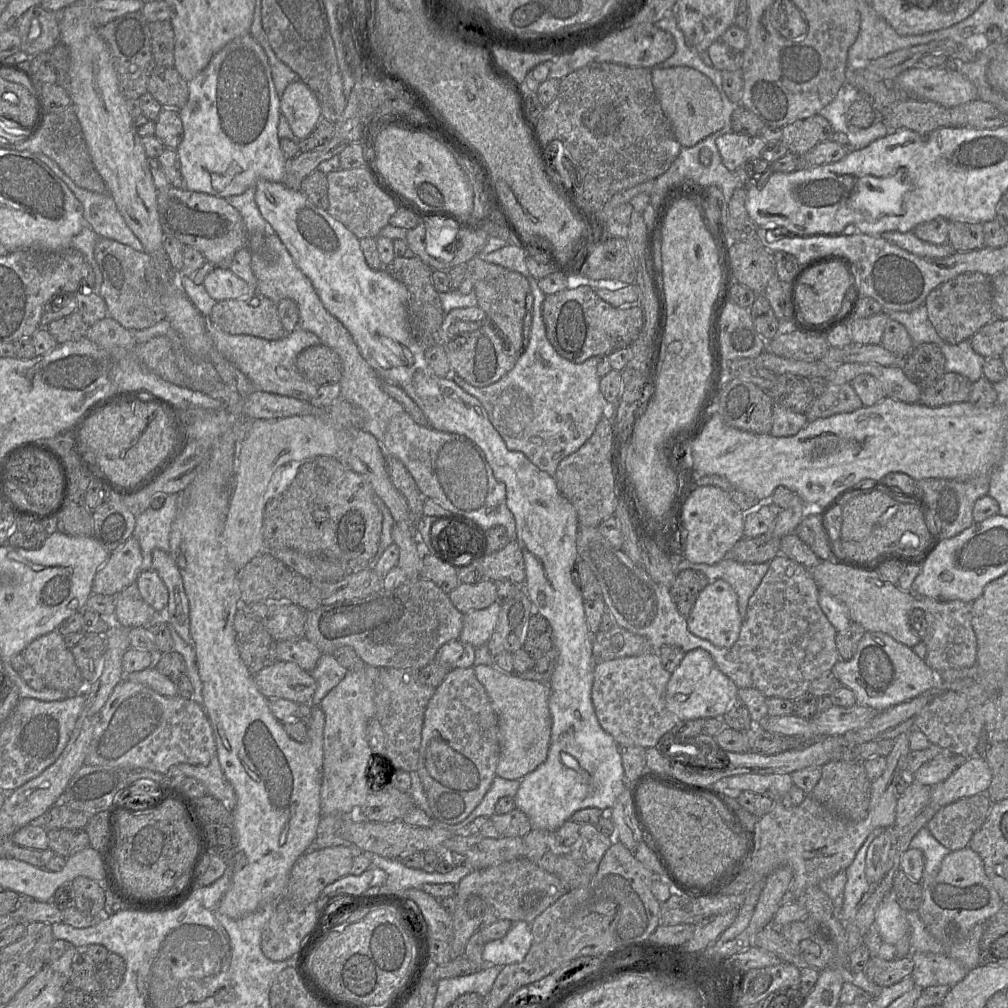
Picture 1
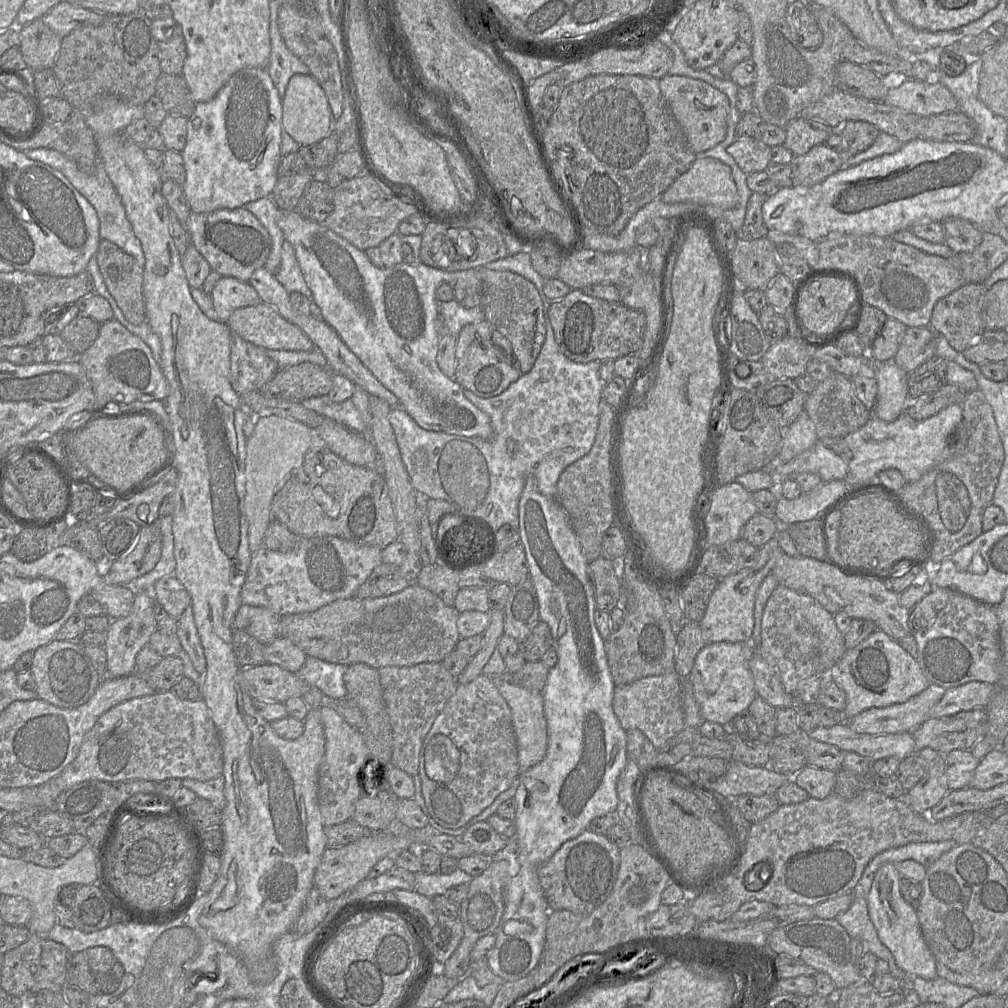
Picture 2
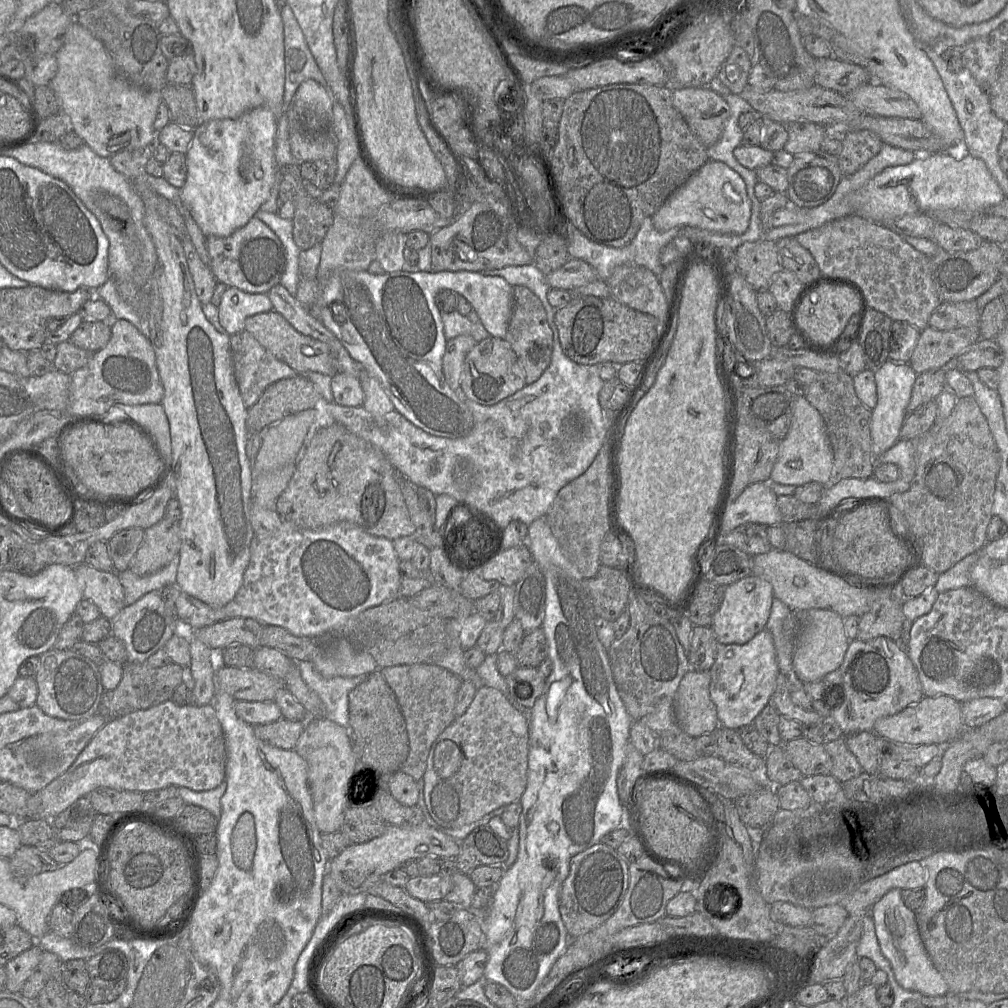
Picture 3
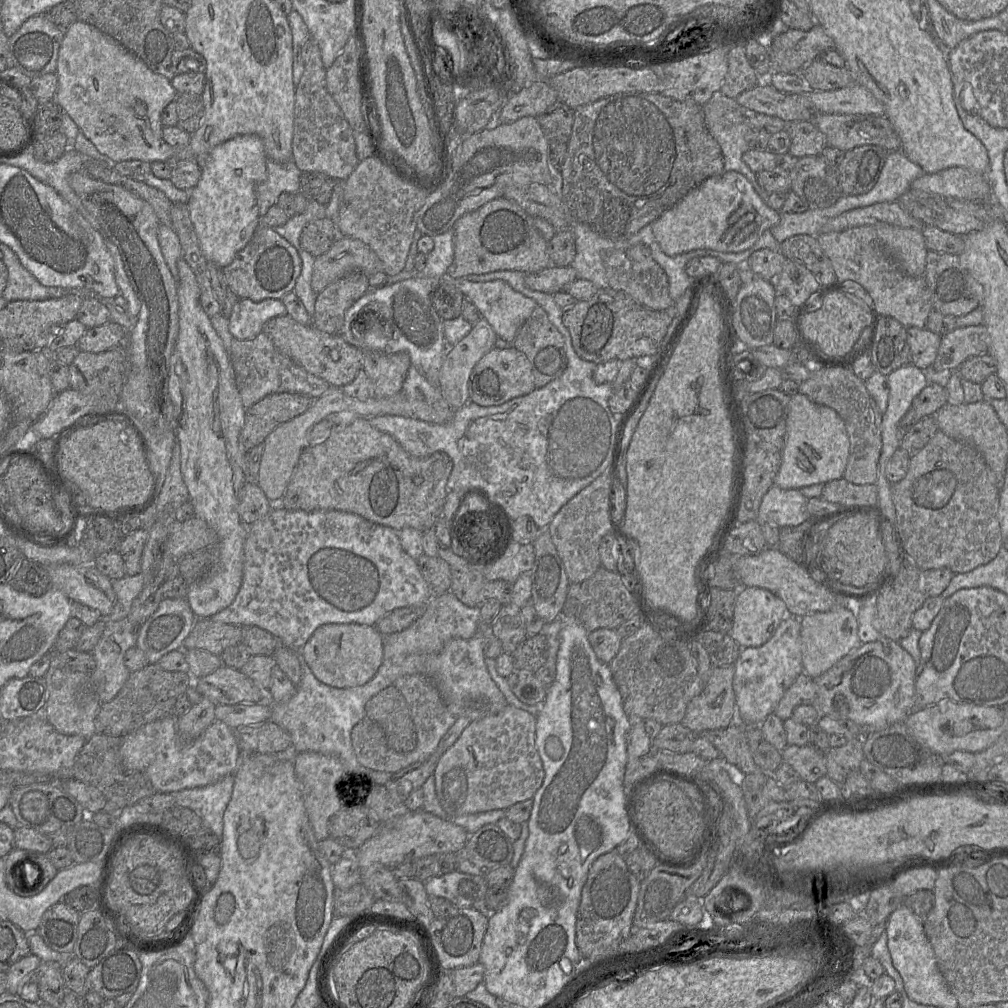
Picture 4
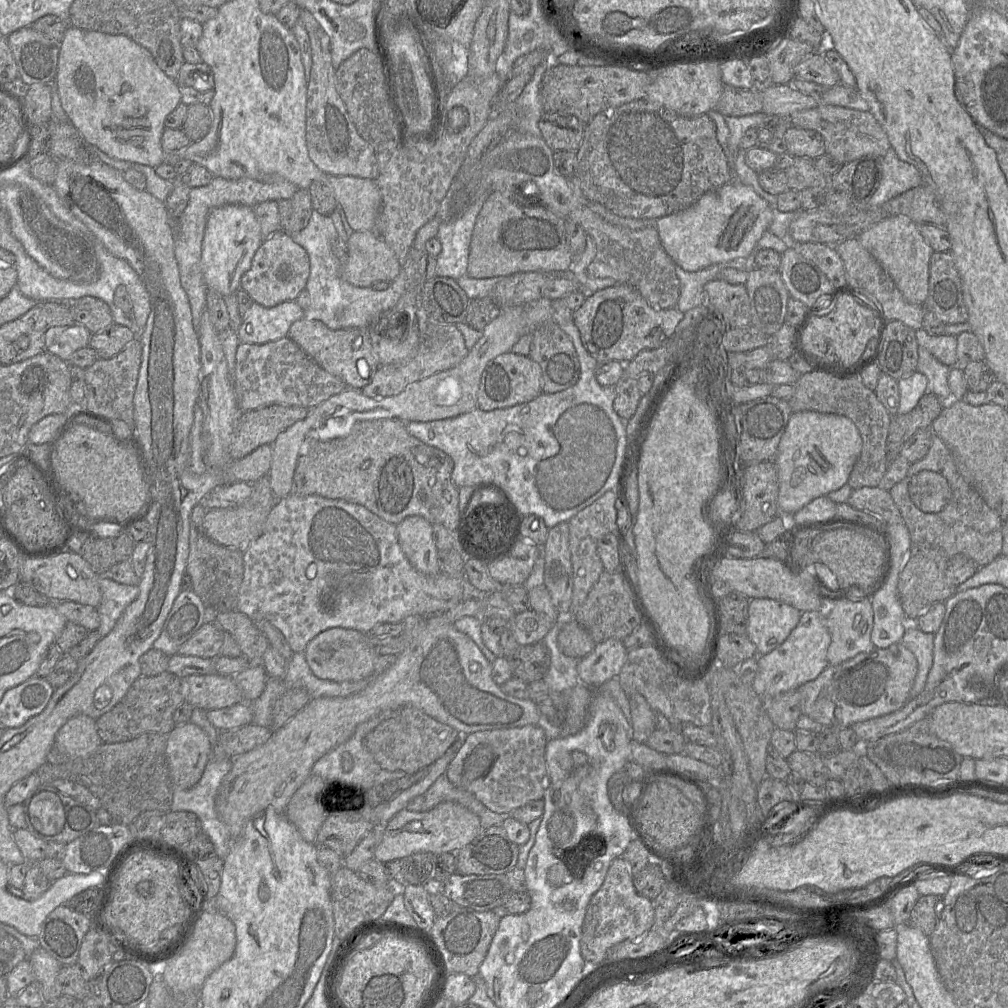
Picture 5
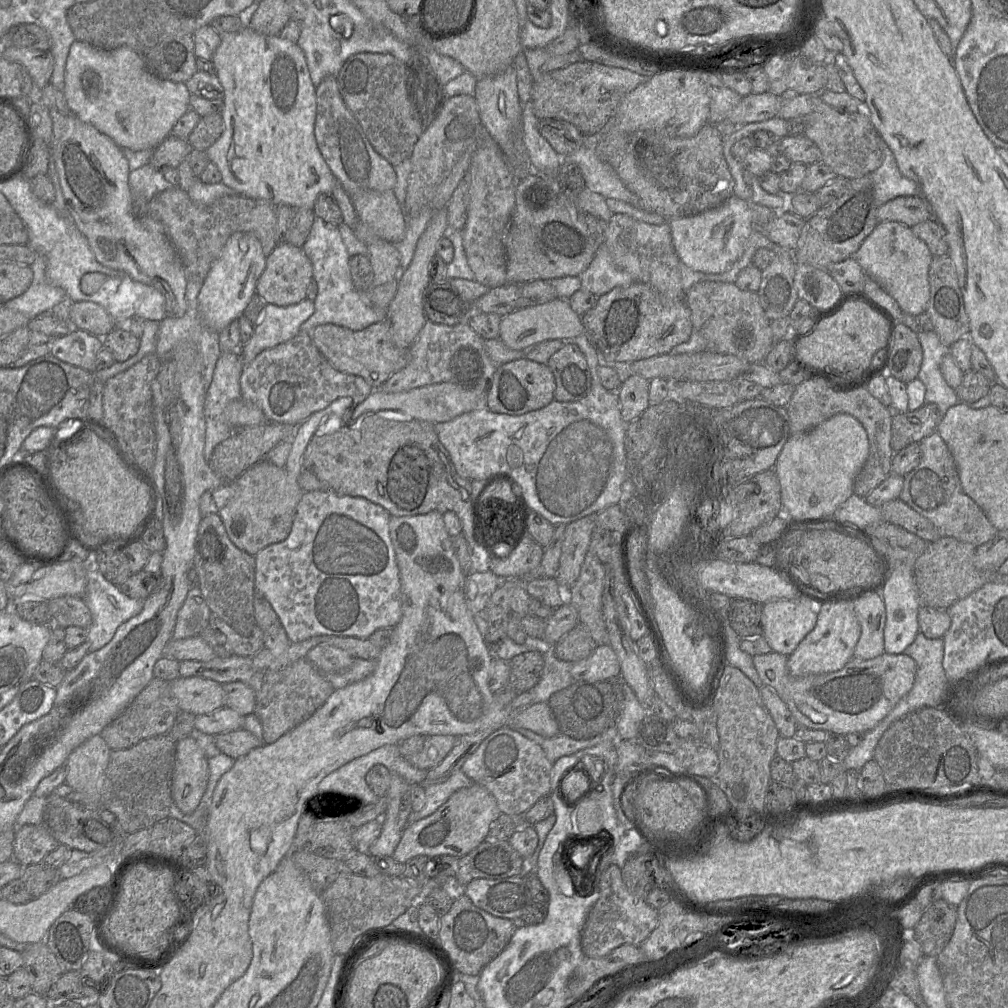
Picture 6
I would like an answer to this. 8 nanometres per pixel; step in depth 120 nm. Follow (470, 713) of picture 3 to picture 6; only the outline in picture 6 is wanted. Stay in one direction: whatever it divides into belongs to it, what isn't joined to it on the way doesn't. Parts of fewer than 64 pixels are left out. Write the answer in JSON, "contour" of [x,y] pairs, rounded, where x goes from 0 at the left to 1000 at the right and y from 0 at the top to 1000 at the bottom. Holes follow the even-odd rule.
{"contour":[[[498,721],[485,729],[462,753],[457,764],[482,781],[499,808],[521,808],[537,791],[547,786],[548,758],[532,736],[511,723]]]}

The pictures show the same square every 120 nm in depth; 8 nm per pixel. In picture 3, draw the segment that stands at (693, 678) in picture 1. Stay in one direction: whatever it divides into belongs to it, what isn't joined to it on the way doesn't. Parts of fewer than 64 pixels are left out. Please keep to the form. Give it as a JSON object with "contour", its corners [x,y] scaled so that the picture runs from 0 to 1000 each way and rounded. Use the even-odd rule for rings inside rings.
{"contour":[[[758,624],[739,639],[713,639],[703,668],[704,692],[710,700],[714,720],[732,724],[746,718],[764,697],[774,668],[766,629]]]}

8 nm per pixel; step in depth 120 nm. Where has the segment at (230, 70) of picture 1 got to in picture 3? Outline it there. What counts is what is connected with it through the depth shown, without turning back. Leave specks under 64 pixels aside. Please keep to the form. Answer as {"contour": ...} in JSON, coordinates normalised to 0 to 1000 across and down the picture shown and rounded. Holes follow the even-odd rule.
{"contour":[[[255,106],[236,117],[208,119],[190,129],[180,198],[204,235],[226,235],[253,214],[274,181],[275,116],[267,107]]]}

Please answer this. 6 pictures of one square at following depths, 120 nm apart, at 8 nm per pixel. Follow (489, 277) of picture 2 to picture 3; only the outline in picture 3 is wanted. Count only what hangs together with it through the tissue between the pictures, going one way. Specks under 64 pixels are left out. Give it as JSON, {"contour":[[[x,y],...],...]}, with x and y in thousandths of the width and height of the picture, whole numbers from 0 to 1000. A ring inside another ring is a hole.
{"contour":[[[509,284],[509,309],[501,337],[514,354],[521,370],[522,381],[532,379],[547,360],[549,329],[537,298],[521,284]]]}

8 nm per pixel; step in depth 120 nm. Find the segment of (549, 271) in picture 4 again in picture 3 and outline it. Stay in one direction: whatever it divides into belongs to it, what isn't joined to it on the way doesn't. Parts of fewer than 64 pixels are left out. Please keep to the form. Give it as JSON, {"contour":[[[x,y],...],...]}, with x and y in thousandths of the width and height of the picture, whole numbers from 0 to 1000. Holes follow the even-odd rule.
{"contour":[[[564,256],[553,268],[542,273],[542,279],[547,286],[569,289],[578,283],[593,278],[590,267],[582,260]]]}

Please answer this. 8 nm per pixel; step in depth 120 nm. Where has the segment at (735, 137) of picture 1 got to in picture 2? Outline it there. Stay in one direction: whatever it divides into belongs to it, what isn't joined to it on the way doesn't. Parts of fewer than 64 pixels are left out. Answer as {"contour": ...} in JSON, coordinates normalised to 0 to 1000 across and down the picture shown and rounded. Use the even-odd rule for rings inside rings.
{"contour":[[[732,137],[721,147],[721,151],[739,173],[759,170],[764,163],[765,146],[755,138]]]}

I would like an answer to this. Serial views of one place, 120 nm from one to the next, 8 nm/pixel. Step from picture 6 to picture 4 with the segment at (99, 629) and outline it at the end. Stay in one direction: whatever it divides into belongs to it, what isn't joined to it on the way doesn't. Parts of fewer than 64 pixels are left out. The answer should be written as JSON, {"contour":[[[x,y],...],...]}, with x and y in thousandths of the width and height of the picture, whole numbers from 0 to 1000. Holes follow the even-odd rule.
{"contour":[[[138,567],[132,571],[110,574],[110,579],[114,587],[114,598],[109,610],[104,613],[107,617],[120,615],[127,610],[132,595],[142,584],[143,572]]]}

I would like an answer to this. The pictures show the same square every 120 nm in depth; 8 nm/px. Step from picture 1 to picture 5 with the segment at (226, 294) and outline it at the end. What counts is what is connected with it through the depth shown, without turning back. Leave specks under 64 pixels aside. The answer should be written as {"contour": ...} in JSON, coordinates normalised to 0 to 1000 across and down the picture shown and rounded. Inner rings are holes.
{"contour":[[[284,299],[271,305],[263,305],[252,300],[240,313],[240,321],[235,328],[238,340],[262,341],[286,333],[288,323],[302,314],[301,308],[293,299]]]}

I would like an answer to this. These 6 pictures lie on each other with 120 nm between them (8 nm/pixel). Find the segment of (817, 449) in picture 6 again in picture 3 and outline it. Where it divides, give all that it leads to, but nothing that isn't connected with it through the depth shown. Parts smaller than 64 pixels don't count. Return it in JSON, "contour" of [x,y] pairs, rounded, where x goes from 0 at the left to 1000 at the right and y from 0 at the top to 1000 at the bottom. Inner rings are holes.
{"contour":[[[789,393],[784,426],[774,437],[764,475],[773,480],[793,482],[803,478],[822,481],[828,476],[826,448],[817,417],[799,393]]]}

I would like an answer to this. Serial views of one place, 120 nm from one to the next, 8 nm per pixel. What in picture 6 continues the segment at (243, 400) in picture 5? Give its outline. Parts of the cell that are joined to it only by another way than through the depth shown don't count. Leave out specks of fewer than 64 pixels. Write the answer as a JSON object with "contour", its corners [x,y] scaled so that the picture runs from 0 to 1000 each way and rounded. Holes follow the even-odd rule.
{"contour":[[[297,330],[294,334],[290,335],[289,337],[283,340],[280,340],[268,346],[264,346],[259,350],[257,350],[251,358],[249,358],[247,361],[243,362],[240,365],[237,379],[238,379],[239,394],[255,402],[261,408],[266,418],[287,422],[291,424],[295,424],[296,422],[298,422],[300,419],[306,416],[310,411],[322,406],[335,395],[338,394],[360,395],[365,393],[372,386],[376,386],[367,383],[359,374],[340,370],[332,366],[326,360],[326,358],[317,350],[317,348],[314,346],[314,344],[313,343],[310,336],[305,330]]]}

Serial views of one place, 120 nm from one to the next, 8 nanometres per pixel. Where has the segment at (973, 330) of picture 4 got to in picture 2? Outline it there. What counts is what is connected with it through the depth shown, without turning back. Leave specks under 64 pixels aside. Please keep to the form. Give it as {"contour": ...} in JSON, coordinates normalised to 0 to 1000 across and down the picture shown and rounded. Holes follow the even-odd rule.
{"contour":[[[900,324],[886,359],[903,370],[929,351],[929,333],[922,324]]]}

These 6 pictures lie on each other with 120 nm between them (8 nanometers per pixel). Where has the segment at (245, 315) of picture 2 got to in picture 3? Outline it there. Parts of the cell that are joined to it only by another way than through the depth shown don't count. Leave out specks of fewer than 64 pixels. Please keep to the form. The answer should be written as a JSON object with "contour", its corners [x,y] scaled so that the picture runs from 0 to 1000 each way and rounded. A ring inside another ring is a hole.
{"contour":[[[270,308],[247,313],[243,317],[247,329],[264,347],[296,370],[307,368],[330,374],[334,369],[333,359],[324,341],[296,329],[279,312]]]}

